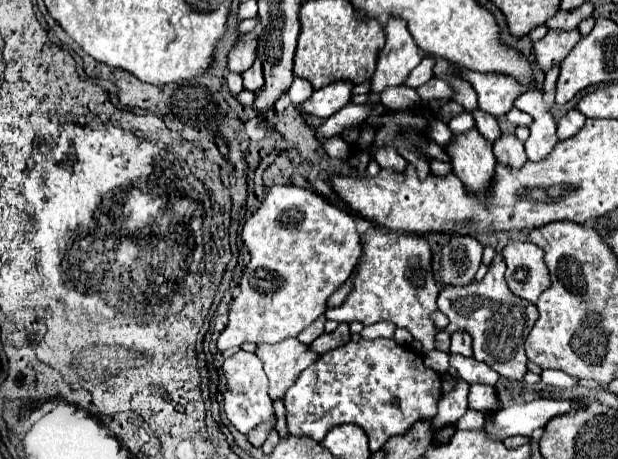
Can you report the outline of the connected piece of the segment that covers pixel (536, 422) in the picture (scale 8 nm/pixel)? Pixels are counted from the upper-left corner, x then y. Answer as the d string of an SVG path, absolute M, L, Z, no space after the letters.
M532 400L498 410L492 420L486 420L484 430L494 440L504 440L516 434L530 436L534 430L544 428L550 418L580 408L586 408L586 404L580 400Z

